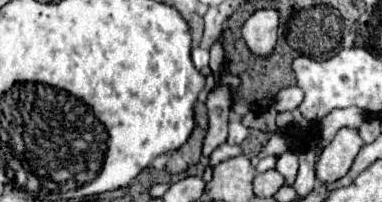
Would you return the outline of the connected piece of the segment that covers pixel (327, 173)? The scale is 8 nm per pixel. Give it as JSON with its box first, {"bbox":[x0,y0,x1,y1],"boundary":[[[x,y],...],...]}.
{"bbox":[315,127,363,183],"boundary":[[[347,127],[339,129],[335,139],[327,147],[323,147],[319,155],[319,161],[315,167],[317,179],[321,183],[333,183],[341,179],[349,171],[361,147],[363,147],[363,141],[357,129],[347,129]]]}

